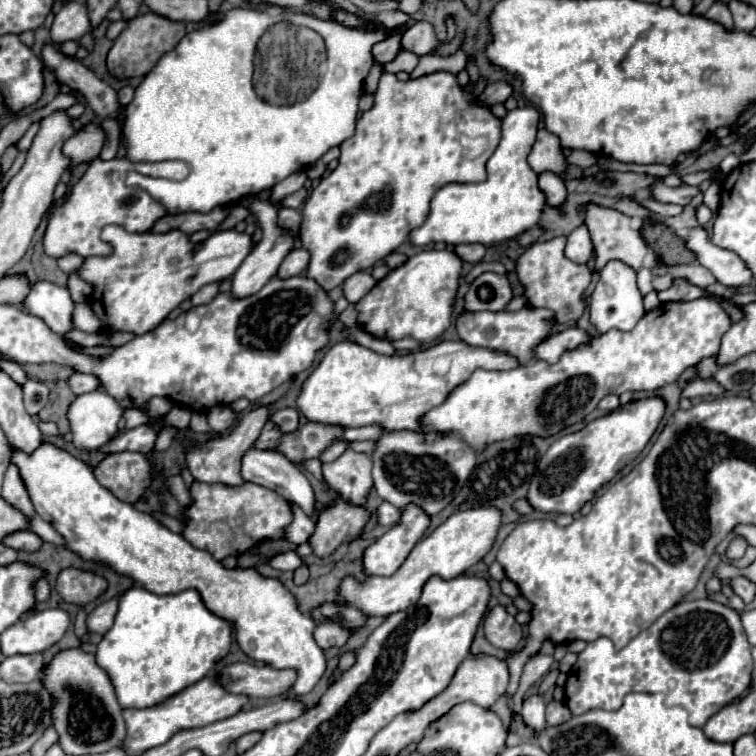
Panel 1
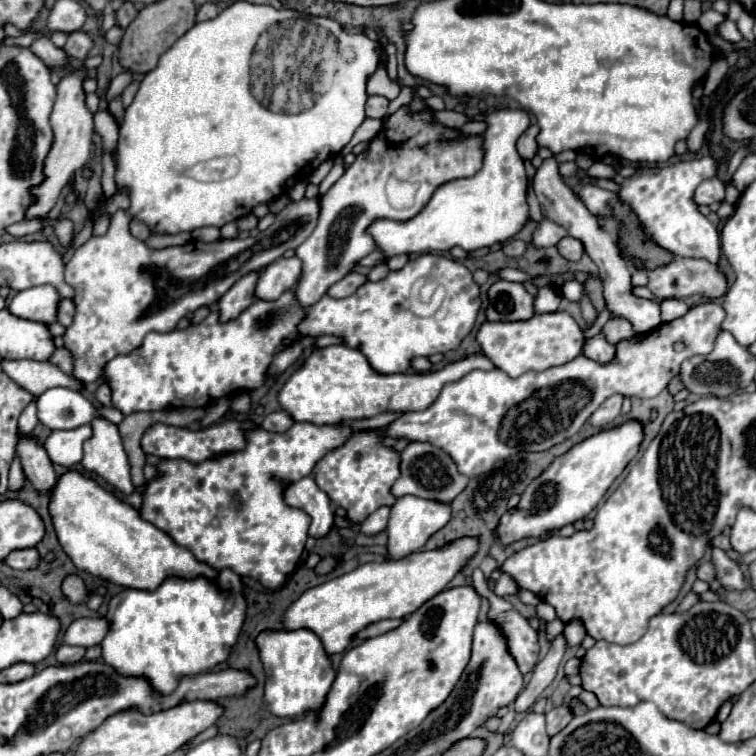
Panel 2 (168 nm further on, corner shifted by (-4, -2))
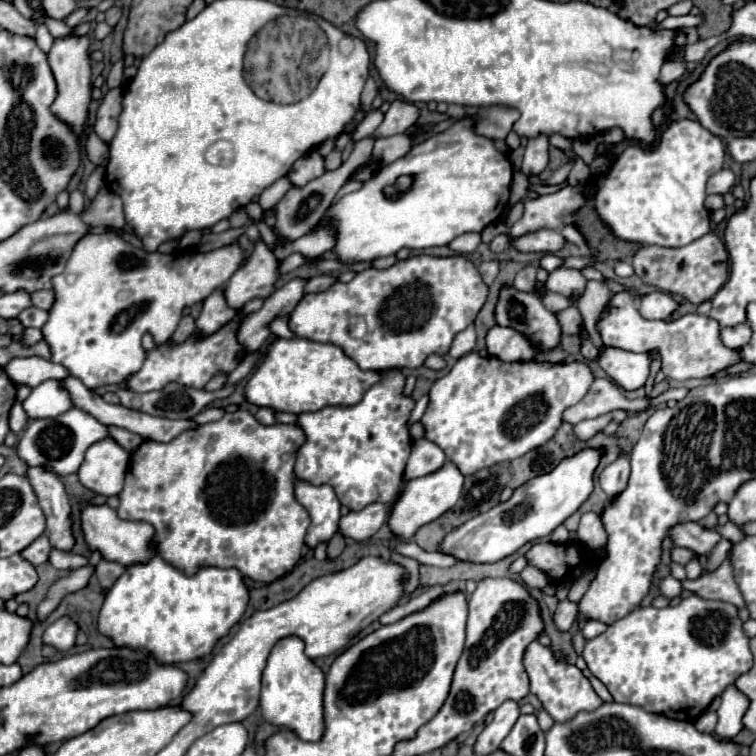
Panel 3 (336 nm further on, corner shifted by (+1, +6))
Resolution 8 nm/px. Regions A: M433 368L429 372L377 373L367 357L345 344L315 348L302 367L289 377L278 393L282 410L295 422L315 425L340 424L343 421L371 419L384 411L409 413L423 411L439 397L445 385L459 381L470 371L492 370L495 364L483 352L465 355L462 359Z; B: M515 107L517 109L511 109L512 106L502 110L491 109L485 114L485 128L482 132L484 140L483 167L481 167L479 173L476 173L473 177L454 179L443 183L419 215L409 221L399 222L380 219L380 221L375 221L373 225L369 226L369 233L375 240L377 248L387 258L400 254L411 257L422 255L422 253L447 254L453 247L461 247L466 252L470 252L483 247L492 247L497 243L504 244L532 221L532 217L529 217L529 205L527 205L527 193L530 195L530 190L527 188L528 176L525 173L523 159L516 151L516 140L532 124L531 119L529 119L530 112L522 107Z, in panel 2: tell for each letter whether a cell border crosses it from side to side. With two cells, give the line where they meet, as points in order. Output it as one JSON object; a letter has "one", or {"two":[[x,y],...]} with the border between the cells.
{"A":"one","B":"one"}

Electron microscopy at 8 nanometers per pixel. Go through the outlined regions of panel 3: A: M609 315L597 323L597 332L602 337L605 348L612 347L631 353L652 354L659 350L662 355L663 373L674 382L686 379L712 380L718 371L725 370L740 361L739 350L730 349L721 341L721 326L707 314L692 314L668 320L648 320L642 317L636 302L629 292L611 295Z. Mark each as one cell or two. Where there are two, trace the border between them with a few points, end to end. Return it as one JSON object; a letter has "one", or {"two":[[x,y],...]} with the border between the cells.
{"A":"one"}

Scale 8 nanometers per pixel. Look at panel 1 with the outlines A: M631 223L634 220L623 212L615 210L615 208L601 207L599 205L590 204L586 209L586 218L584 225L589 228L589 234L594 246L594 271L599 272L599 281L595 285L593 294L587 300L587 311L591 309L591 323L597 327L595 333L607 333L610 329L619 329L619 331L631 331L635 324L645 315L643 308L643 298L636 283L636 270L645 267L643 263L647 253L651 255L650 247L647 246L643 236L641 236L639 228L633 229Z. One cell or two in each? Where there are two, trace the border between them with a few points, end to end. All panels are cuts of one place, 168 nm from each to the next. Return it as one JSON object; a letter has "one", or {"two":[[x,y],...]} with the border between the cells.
{"A":{"two":[[635,270],[622,260],[611,259],[600,271]]}}

